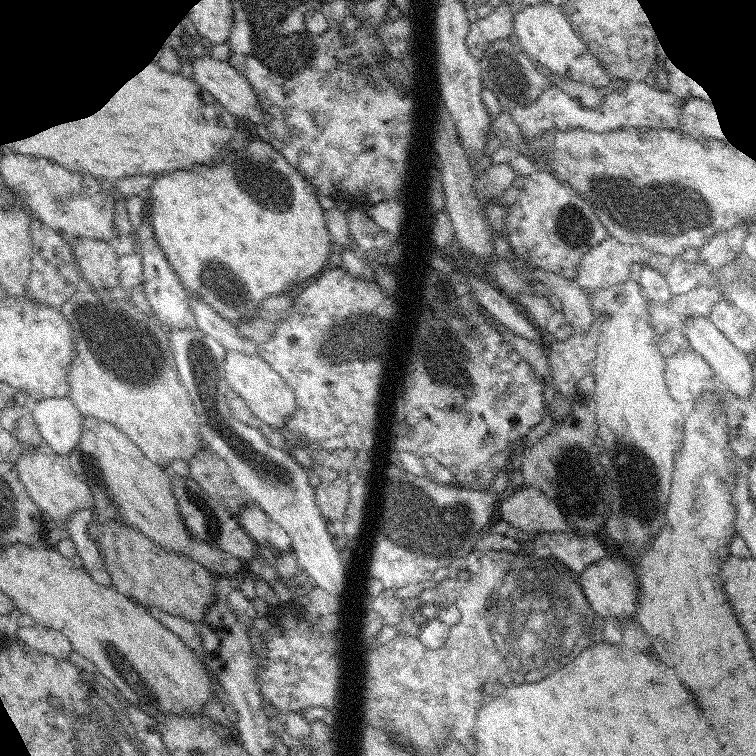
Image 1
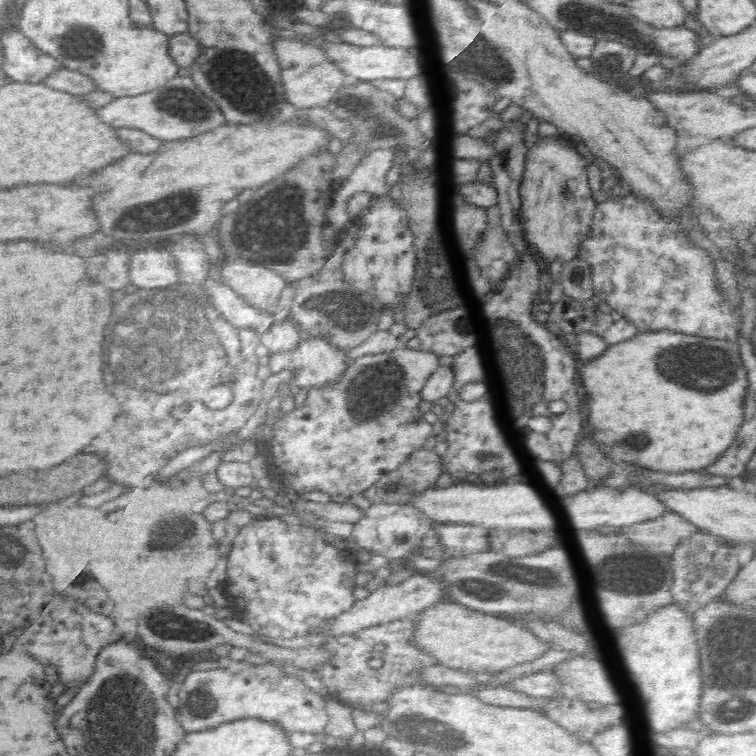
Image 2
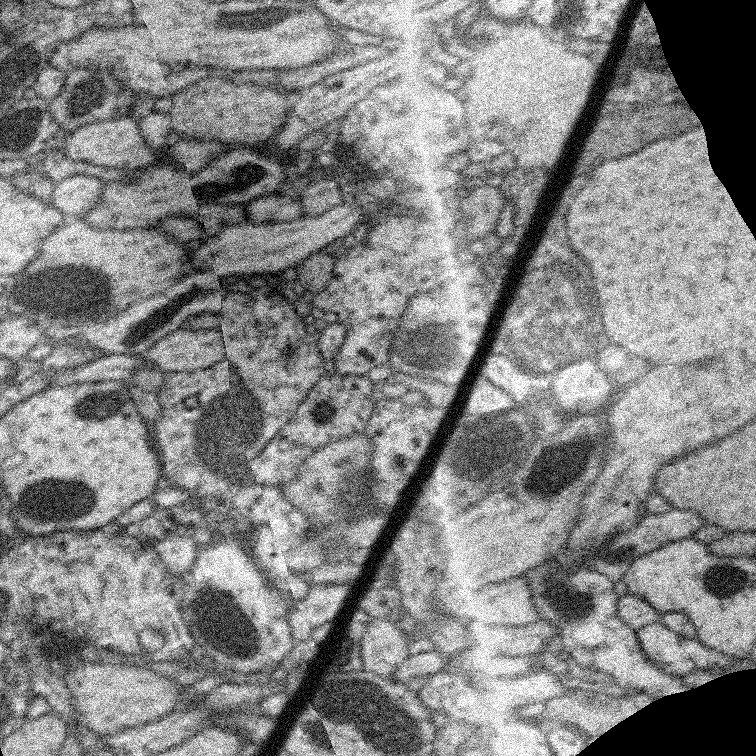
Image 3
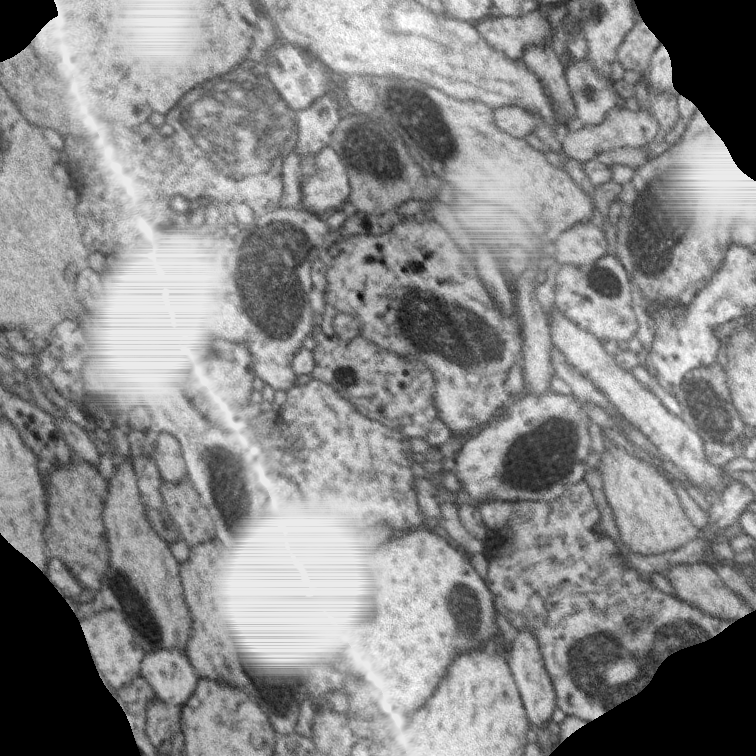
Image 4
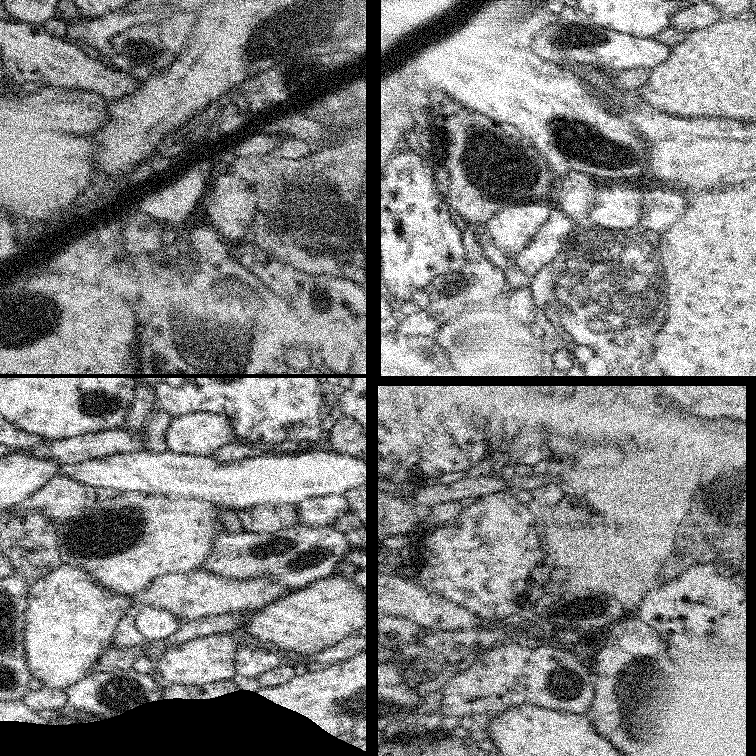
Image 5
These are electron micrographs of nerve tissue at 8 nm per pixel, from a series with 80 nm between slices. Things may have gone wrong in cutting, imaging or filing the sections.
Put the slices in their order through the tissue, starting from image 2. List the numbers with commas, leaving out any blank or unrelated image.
2, 5, 3, 1, 4

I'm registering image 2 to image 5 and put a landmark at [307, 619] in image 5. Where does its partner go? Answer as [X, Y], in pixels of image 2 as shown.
[467, 644]

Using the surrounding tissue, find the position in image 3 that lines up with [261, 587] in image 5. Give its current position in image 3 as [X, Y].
[184, 196]

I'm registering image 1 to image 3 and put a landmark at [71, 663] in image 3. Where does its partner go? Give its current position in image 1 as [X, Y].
[385, 63]

